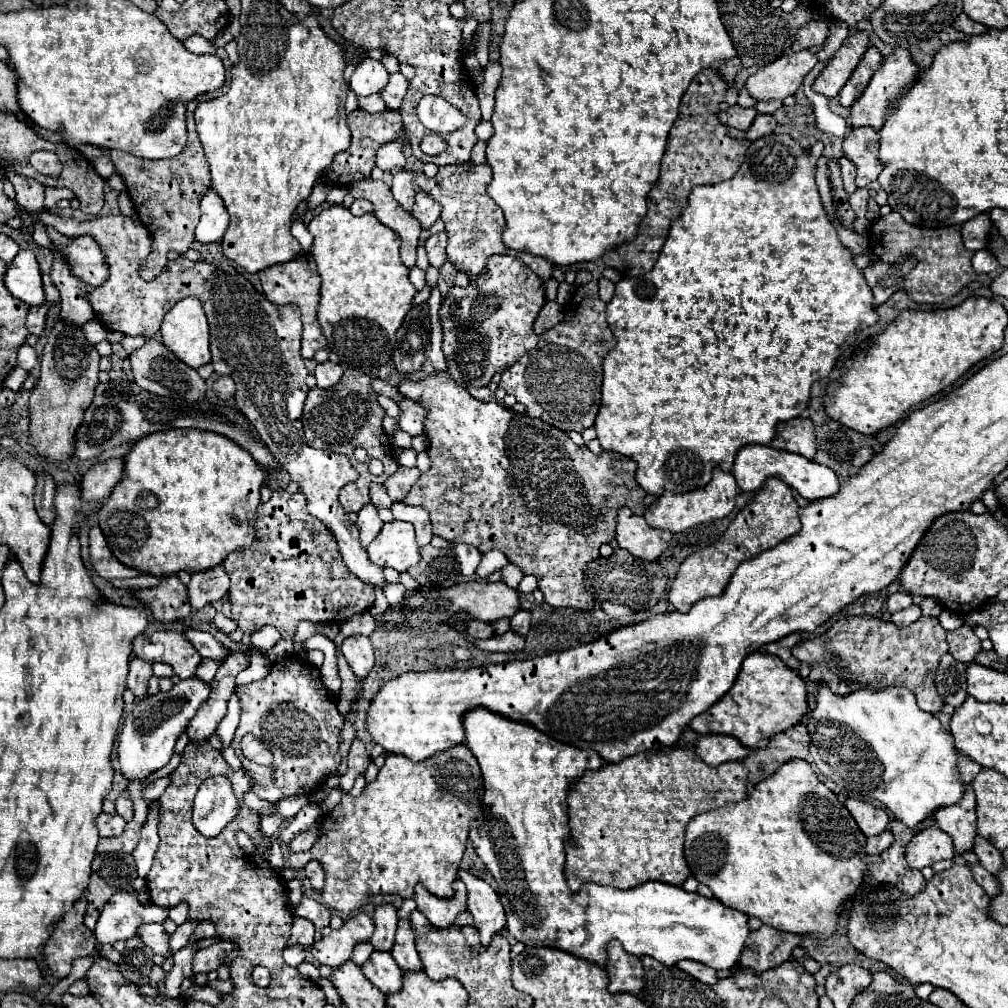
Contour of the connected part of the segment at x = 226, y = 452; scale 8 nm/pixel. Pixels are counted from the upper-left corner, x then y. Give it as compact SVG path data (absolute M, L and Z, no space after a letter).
M170 428L138 440L126 454L122 480L98 510L102 528L114 556L132 568L156 576L170 576L178 570L190 574L214 568L230 552L250 546L254 540L254 514L260 504L264 470L236 442L216 432L196 428Z

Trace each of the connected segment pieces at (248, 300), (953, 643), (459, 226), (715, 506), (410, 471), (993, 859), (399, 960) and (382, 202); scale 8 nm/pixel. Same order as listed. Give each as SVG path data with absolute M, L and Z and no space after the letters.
M44 210L36 218L70 238L90 234L100 244L108 258L110 278L102 286L94 288L88 298L98 320L108 330L120 330L126 336L142 334L150 338L160 330L164 314L178 300L186 296L200 298L210 324L210 364L218 376L226 374L236 382L234 400L238 410L250 418L278 464L290 474L294 482L300 484L300 490L308 500L310 514L322 520L334 534L338 550L350 572L366 584L382 586L386 580L382 568L370 562L366 550L358 542L356 524L348 520L348 514L338 502L340 488L358 478L358 472L346 456L334 454L330 450L316 450L304 440L302 408L308 392L304 382L308 370L304 358L300 356L302 320L298 306L272 304L230 264L192 262L184 256L168 260L162 274L154 280L142 280L140 268L152 250L152 238L142 224L128 216L102 216L90 222L78 222L74 218L60 218Z
M960 626L956 630L948 630L946 632L946 640L948 640L948 648L950 654L960 660L960 662L974 662L976 654L982 650L980 646L980 638L974 634L974 630L970 626Z
M466 162L464 166L444 166L438 170L438 174L434 178L426 178L424 174L420 174L416 178L418 188L428 192L436 202L442 204L442 220L444 220L446 232L448 232L448 246L446 246L448 260L458 270L464 270L470 278L476 278L484 270L488 256L510 254L510 256L522 260L524 264L528 264L534 274L548 280L552 276L550 260L546 260L542 256L534 256L530 252L512 250L502 242L502 232L506 228L506 220L504 220L500 206L486 194L486 188L490 182L492 182L490 166L488 164L470 164L470 162Z
M716 468L712 480L704 488L698 488L698 490L686 492L686 494L674 494L674 492L662 494L652 506L646 508L644 520L652 528L662 528L662 530L670 530L670 532L684 532L686 528L692 528L696 524L726 518L734 510L736 496L738 496L738 486L736 486L734 476Z
M400 466L400 468L396 470L396 474L390 476L390 478L384 482L384 486L386 486L386 490L388 490L388 494L390 494L392 500L404 500L406 494L410 492L412 484L414 484L418 478L420 478L420 470L418 470L418 468L404 468L404 466Z
M976 836L974 840L974 854L978 856L980 864L990 872L990 874L996 874L996 870L1000 868L1002 864L1002 852L998 848L994 848L988 840Z
M402 918L396 930L396 942L392 948L392 958L402 970L420 970L422 962L414 948L414 932L410 928L410 920Z
M358 180L354 184L350 184L348 192L354 198L366 198L374 204L374 214L376 218L386 224L388 228L392 228L394 232L398 232L402 246L400 246L400 258L406 266L414 266L416 264L416 246L418 246L418 238L422 232L420 222L406 210L402 210L402 206L398 206L398 202L392 196L390 186L386 186L382 180Z

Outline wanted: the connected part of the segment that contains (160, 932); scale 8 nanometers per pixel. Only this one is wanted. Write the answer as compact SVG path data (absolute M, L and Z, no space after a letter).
M142 924L138 928L138 934L142 936L144 944L154 950L154 954L160 954L164 958L172 956L172 950L170 950L170 944L168 944L170 934L164 930L162 924Z

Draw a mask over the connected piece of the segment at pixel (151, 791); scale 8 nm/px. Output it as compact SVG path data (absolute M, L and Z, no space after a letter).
M170 776L160 778L160 780L154 780L154 782L144 790L144 798L146 798L146 802L150 802L150 798L160 796L168 784L170 784Z

